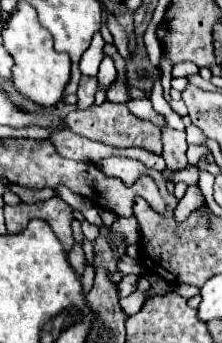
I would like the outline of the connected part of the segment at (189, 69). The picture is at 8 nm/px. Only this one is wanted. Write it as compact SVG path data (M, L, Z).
M190 61L176 63L174 71L172 71L174 77L188 77L188 75L194 75L194 73L198 73L198 67L194 63L190 63Z

